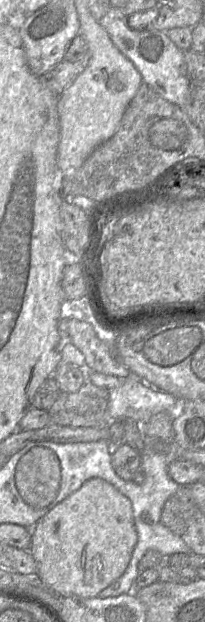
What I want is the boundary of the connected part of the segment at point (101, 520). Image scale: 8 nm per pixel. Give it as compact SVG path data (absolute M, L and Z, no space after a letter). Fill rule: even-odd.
M91 478L35 524L31 529L29 552L36 562L37 575L54 593L64 597L95 598L125 572L137 539L129 498L108 481Z

